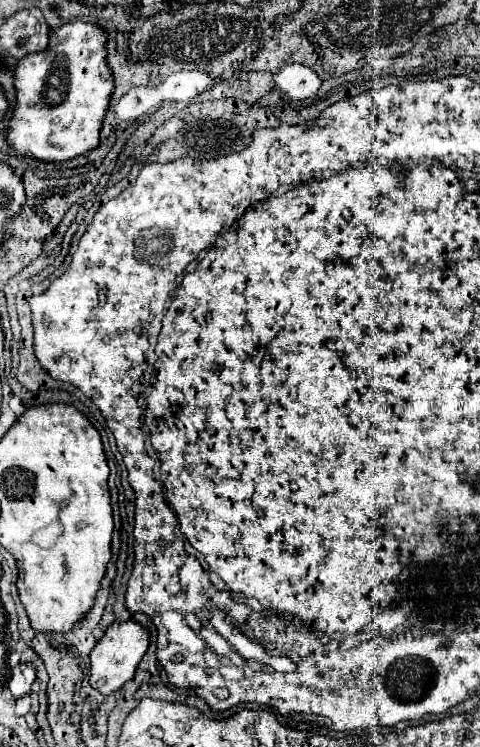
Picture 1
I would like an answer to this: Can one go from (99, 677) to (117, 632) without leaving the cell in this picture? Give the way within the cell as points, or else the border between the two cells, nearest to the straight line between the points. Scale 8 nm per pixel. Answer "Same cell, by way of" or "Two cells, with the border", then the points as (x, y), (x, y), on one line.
Same cell, by way of (109, 652)

